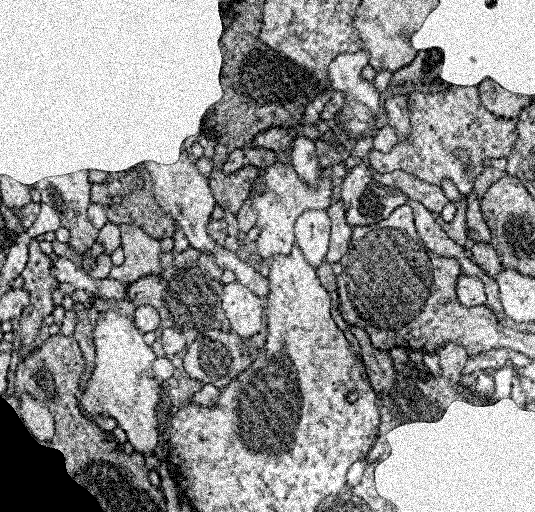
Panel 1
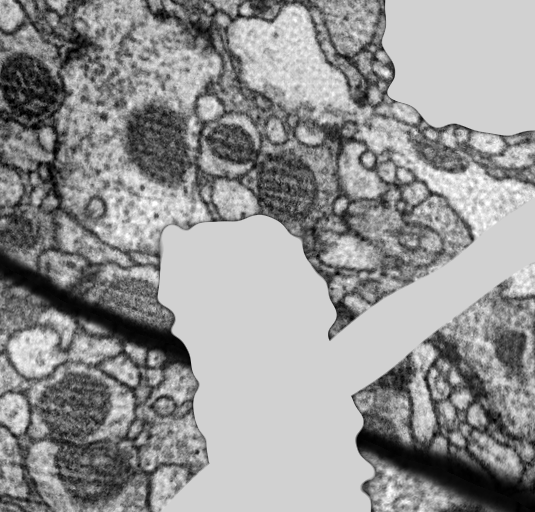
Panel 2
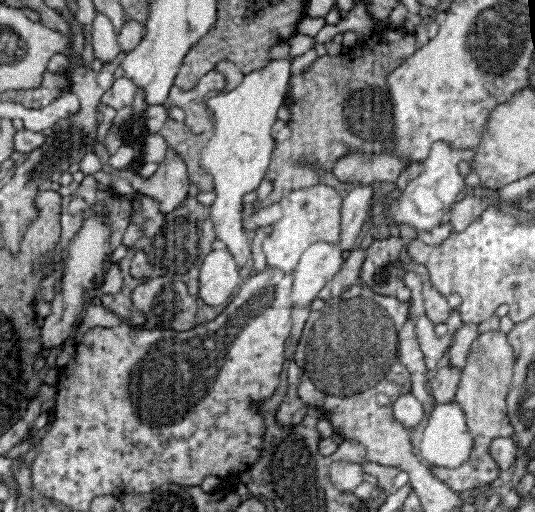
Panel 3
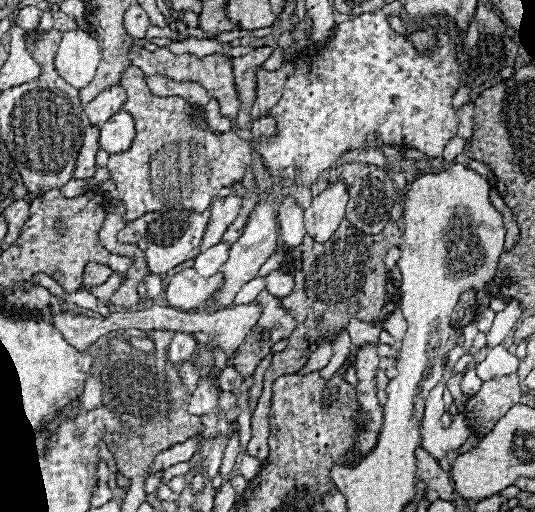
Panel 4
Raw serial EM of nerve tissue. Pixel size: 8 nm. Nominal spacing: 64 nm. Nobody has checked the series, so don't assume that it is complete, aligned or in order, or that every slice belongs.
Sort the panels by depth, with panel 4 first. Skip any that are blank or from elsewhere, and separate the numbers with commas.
4, 2, 1, 3

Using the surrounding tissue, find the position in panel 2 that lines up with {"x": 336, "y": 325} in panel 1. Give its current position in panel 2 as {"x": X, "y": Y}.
{"x": 150, "y": 255}

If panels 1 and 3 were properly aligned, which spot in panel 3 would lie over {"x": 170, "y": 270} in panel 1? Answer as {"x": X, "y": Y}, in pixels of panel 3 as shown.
{"x": 182, "y": 208}

